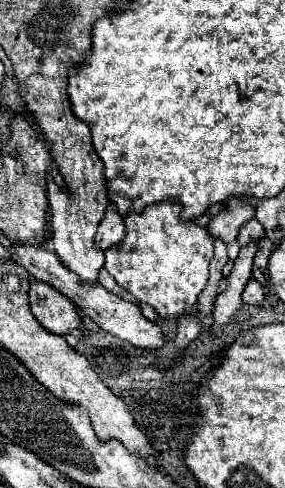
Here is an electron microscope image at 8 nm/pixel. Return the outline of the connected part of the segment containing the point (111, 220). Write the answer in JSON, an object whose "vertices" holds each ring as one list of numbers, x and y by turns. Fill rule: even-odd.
{"vertices":[[110,204,110,206,106,208,106,220,102,220,100,226,98,226,94,244,96,244,96,248,100,248,100,250,108,250,108,248,116,246,118,242,122,242,122,240,124,240,124,234,126,234,124,220,122,220,122,216,116,212,116,206]]}

